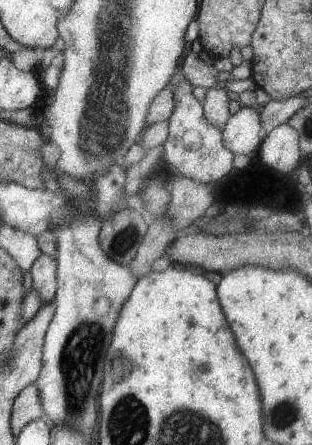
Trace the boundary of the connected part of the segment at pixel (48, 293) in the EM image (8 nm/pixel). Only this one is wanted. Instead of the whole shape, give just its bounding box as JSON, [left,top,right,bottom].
[30,254,57,306]

